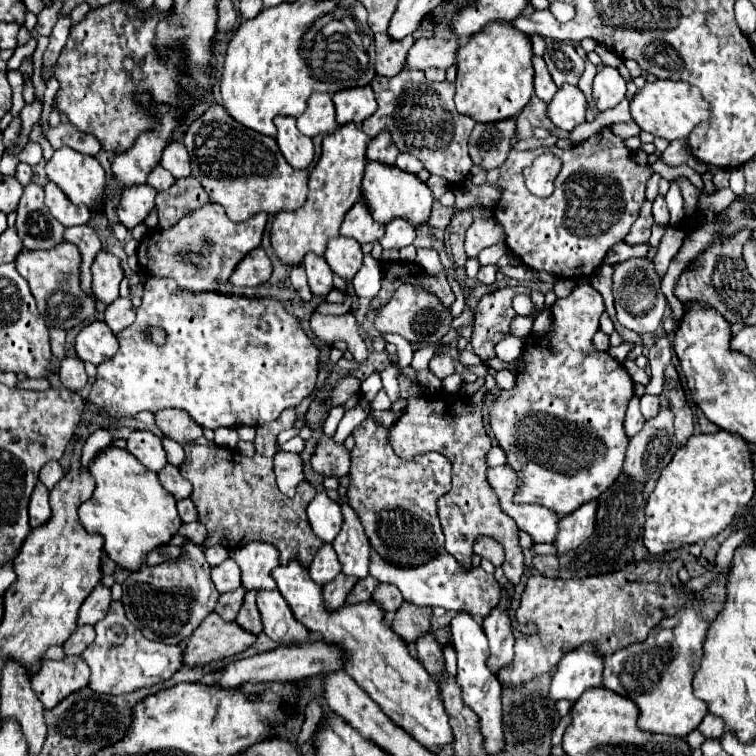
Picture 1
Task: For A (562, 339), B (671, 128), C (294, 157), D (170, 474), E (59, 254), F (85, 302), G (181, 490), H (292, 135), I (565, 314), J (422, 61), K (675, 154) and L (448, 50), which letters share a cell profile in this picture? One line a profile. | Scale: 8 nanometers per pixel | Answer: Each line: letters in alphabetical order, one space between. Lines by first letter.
A I
B
C H
D G
E F
J L
K

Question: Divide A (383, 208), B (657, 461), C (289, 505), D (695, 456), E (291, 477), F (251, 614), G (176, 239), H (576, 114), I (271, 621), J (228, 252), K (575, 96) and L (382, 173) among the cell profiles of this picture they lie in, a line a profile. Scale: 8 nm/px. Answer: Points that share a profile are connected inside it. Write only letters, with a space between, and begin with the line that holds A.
A L
B
C
D
E
F
G J
H K
I

